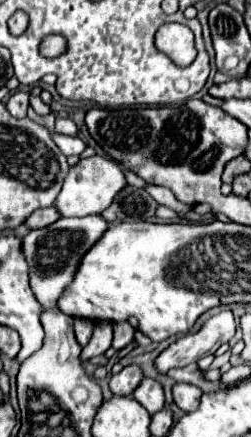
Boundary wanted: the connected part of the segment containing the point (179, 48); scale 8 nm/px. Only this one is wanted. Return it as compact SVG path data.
M181 24L161 26L155 34L155 46L180 67L190 65L197 55L193 32Z

